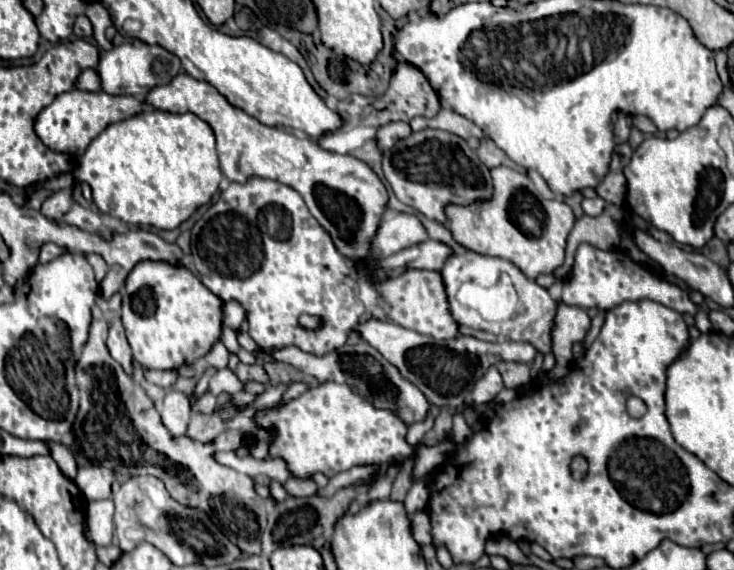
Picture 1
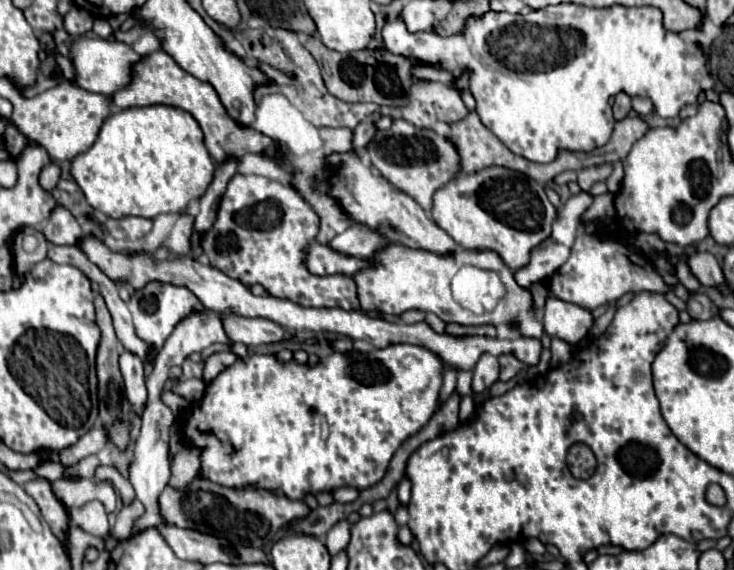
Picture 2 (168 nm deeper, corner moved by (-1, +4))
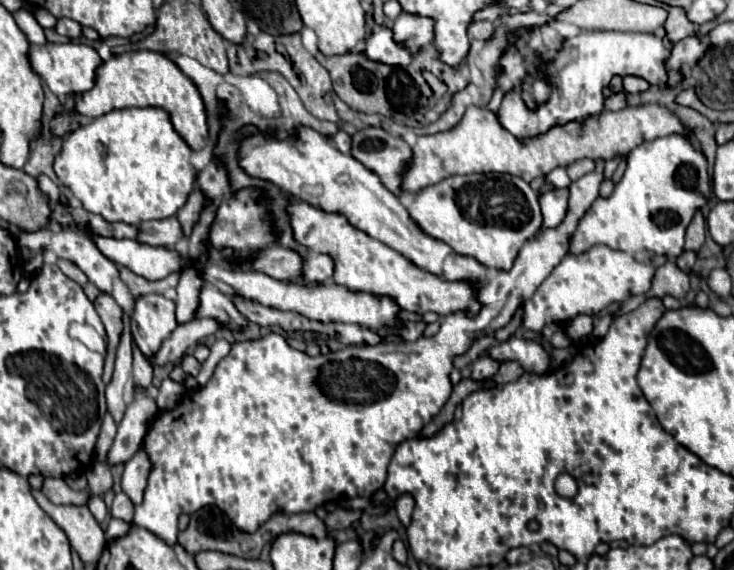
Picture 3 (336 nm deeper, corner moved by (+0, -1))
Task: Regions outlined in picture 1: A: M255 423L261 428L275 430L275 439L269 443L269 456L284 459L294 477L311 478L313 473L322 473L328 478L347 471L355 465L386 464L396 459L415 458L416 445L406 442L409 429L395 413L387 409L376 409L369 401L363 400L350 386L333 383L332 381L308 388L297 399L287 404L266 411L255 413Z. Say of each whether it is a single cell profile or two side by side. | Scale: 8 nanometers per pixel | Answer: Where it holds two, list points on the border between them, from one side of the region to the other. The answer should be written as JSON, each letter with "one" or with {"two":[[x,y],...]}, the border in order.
{"A":"one"}

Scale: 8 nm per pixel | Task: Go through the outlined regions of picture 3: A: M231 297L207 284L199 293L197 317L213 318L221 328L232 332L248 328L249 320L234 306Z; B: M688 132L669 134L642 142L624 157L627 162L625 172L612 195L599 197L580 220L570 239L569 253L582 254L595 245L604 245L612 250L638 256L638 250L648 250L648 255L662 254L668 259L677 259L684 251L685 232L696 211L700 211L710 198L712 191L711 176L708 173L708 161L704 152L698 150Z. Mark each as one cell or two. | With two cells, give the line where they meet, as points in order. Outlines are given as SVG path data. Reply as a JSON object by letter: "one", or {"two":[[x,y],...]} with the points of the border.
{"A":"one","B":"one"}

